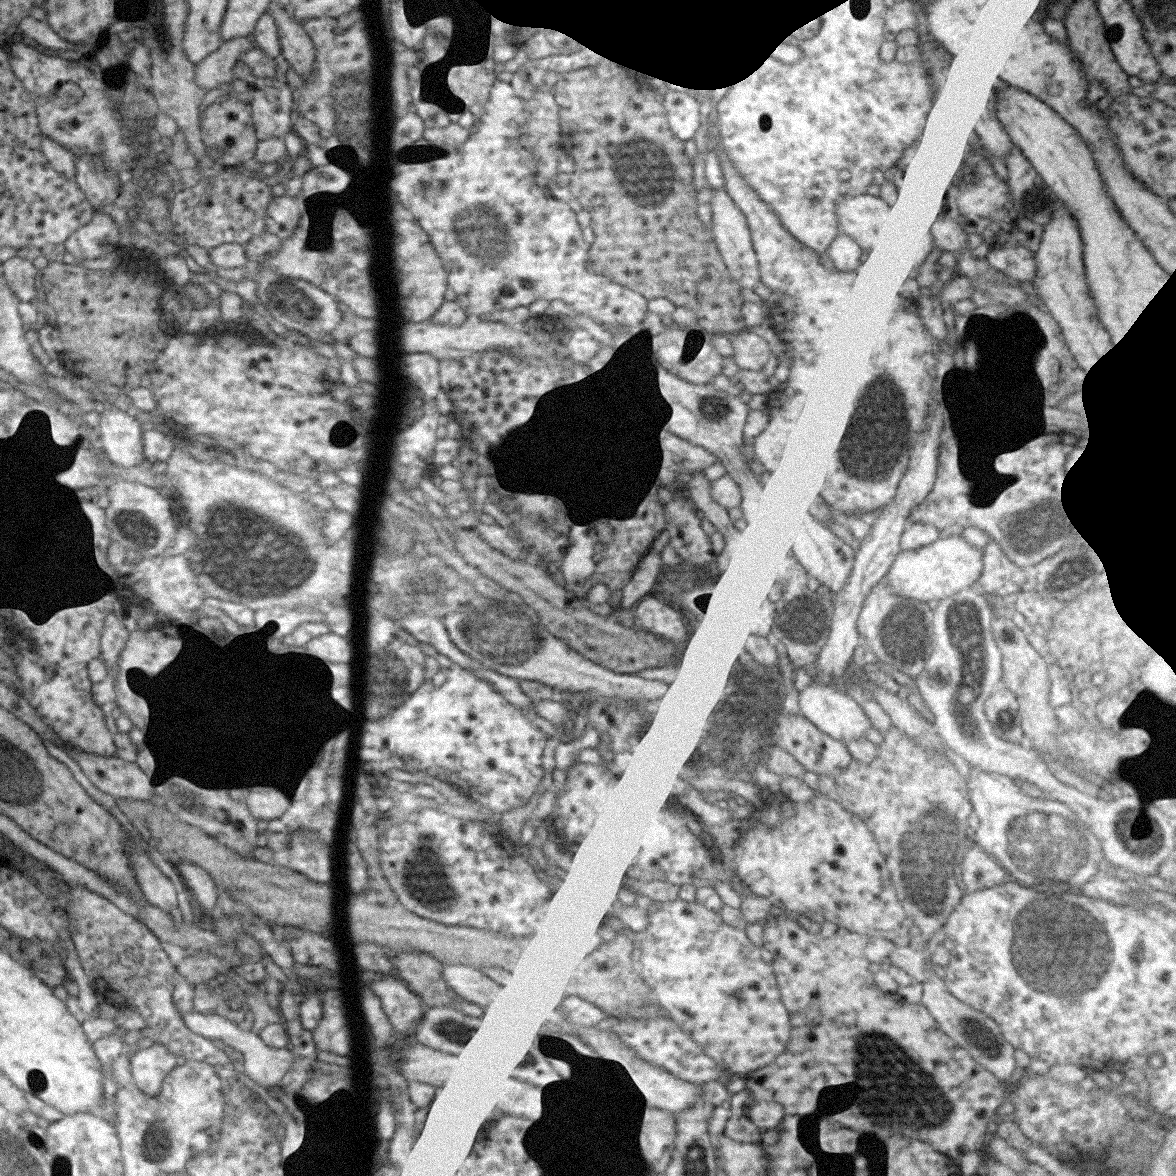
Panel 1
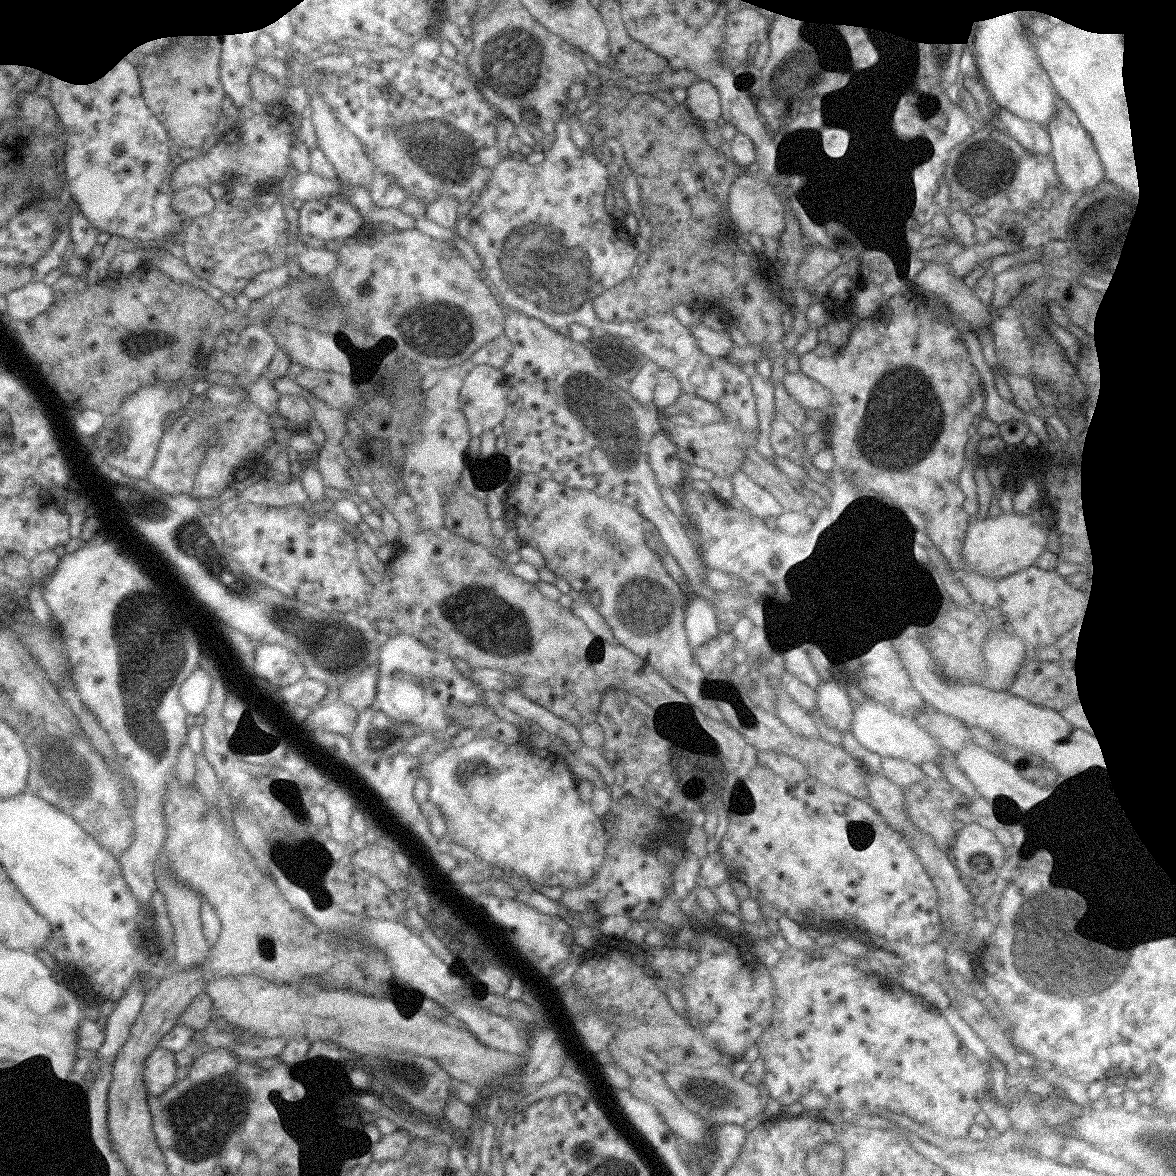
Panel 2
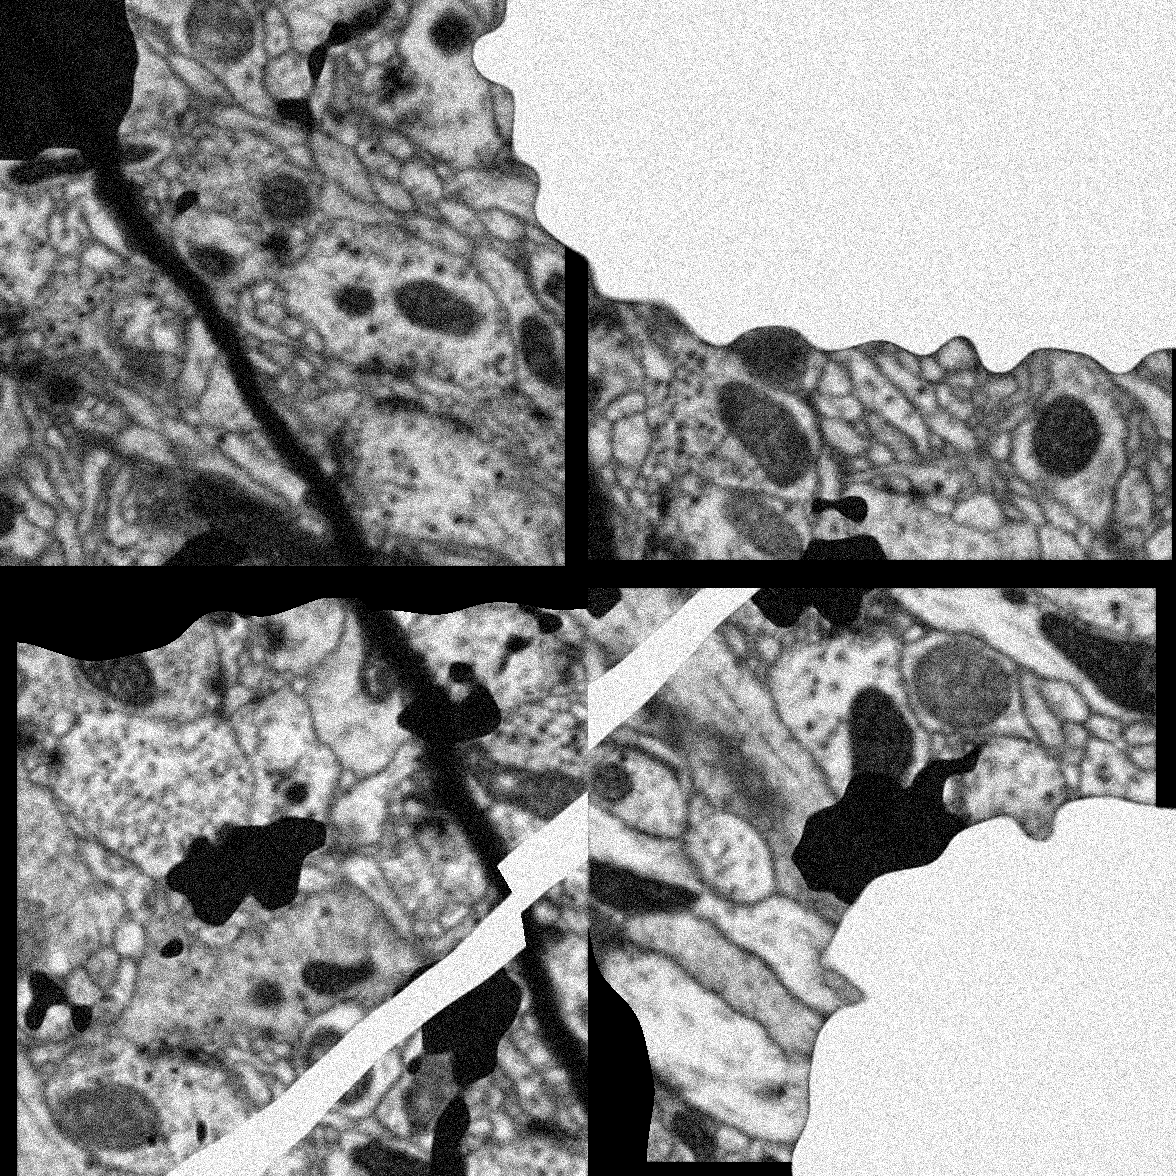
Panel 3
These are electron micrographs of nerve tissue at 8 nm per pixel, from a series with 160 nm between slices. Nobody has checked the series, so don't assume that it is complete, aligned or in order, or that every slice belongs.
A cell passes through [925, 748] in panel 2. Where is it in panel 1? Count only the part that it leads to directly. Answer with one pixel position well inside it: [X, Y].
[837, 715]

